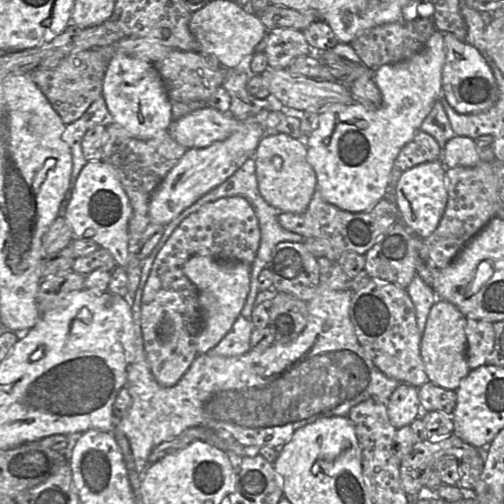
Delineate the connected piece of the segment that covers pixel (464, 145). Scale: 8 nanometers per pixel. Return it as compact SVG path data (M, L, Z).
M456 135L442 149L441 161L447 168L473 167L482 161L482 156L475 139Z

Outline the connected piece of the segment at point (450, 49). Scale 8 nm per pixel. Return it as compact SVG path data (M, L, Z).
M452 32L444 35L446 60L442 70L443 94L460 114L480 113L490 109L498 99L498 86L493 71L483 54L474 46L460 41Z

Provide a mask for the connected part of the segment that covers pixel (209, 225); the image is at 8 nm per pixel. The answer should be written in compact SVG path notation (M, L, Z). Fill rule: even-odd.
M242 196L220 198L203 205L186 217L173 231L157 254L148 280L144 286L141 302L141 326L144 351L156 382L162 387L178 383L197 357L196 339L201 329L201 310L198 291L184 273L185 263L194 256L211 256L221 261L239 261L252 265L260 245L261 232L256 213Z

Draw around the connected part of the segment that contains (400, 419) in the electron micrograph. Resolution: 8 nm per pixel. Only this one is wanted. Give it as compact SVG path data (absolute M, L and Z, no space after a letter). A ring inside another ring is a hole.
M400 384L387 403L387 414L391 423L399 429L410 425L421 413L418 388Z

